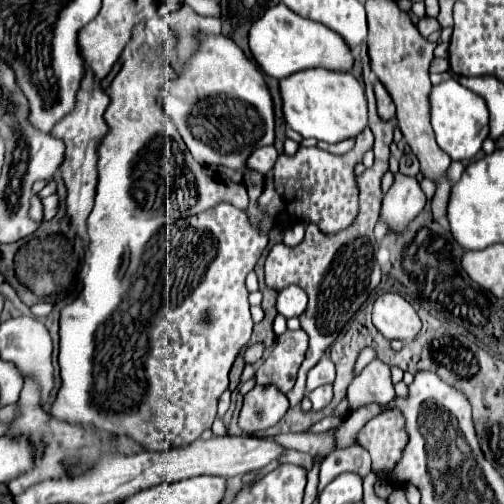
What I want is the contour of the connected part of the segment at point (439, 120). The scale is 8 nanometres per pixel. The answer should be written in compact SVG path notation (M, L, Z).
M451 78L431 88L429 106L431 126L435 130L439 148L445 150L451 156L451 160L471 160L481 150L483 140L489 136L489 112L485 102Z

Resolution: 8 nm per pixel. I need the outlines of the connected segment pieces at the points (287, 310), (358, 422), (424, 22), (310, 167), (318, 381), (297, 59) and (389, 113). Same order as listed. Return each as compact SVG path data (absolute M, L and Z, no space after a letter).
M289 286L281 290L277 296L277 312L285 318L301 316L305 312L305 306L307 306L307 294L303 294L303 290L299 290L297 286Z
M363 406L355 412L351 412L341 426L337 426L337 438L339 438L339 448L347 448L351 444L355 444L355 434L359 432L359 428L363 428L363 422L371 420L375 414L381 414L385 410L379 410L379 406Z
M425 16L425 18L421 18L419 22L417 22L417 30L419 30L419 34L421 36L429 36L431 32L435 32L435 30L439 30L441 26L439 26L439 22L435 20L435 18L431 18L431 16Z
M365 128L357 138L355 146L347 154L331 154L319 148L299 148L295 156L281 154L271 174L265 174L265 190L259 198L259 206L267 210L279 222L315 222L323 232L339 232L347 228L357 214L357 186L353 168L361 162L363 154L373 148L373 132Z
M323 356L315 368L309 370L307 378L307 392L313 392L315 388L323 384L333 384L335 382L335 364L329 356Z
M283 2L267 10L259 22L255 22L249 30L249 50L259 64L259 68L271 76L271 78L287 78L289 74L295 74L299 70L307 68L327 68L327 70L351 70L353 66L353 54L347 48L347 44L333 34L323 24L317 24L313 20L307 20L303 16L297 16L293 10L289 10Z
M375 82L373 90L375 90L375 98L377 98L377 114L379 114L379 118L383 118L383 122L395 118L395 104L393 104L391 96L387 94L385 86L381 86L381 82Z

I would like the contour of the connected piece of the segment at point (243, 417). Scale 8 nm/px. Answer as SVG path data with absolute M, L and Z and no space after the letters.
M273 386L255 388L245 394L243 408L239 412L239 428L247 434L275 426L289 410L287 396Z

